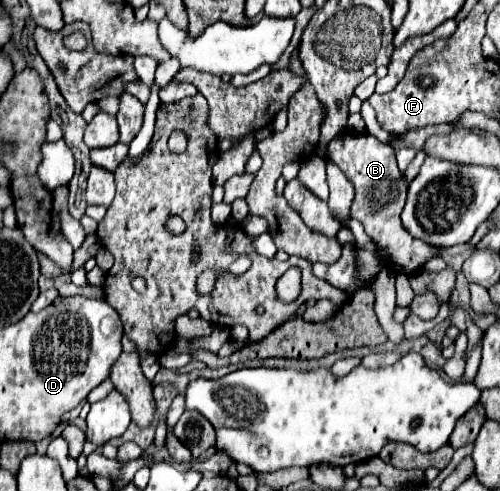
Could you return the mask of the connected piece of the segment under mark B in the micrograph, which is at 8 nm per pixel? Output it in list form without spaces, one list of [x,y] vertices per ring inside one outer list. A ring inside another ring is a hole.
[[[342,133],[328,145],[328,159],[334,161],[342,173],[348,177],[348,181],[354,185],[354,201],[350,207],[350,217],[358,219],[364,225],[366,235],[388,253],[388,263],[392,265],[392,271],[398,275],[410,275],[422,269],[432,257],[438,257],[438,249],[414,239],[402,225],[400,213],[406,203],[408,183],[404,175],[400,173],[394,157],[394,149],[390,145],[380,143],[376,137],[362,133]]]

